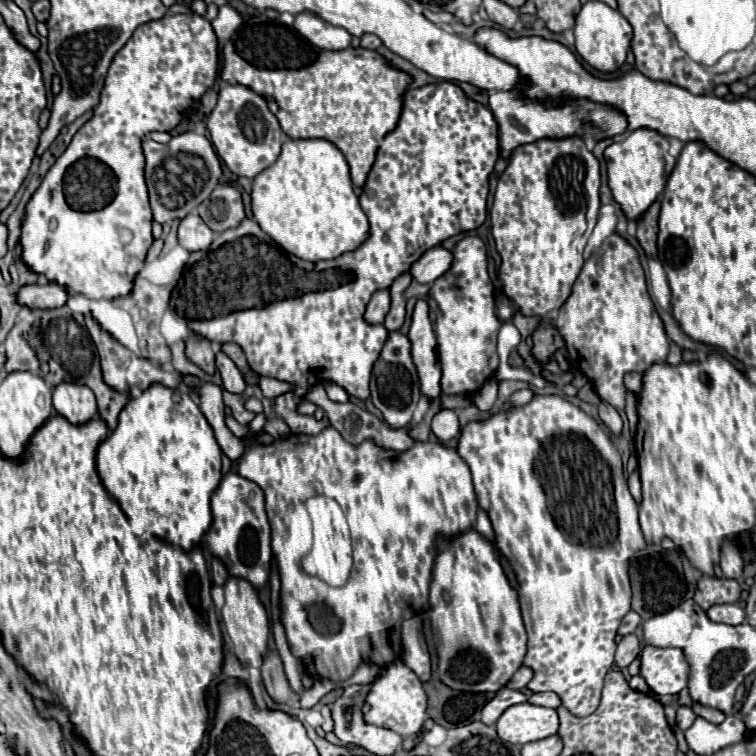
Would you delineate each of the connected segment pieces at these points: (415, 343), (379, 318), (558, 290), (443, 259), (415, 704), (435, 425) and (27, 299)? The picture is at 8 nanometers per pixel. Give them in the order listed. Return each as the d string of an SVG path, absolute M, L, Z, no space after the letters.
M418 299L408 339L412 343L412 359L418 369L420 389L432 401L438 397L440 391L440 361L438 361L436 337L428 317L428 303Z
M390 289L376 291L376 295L372 295L372 299L366 307L364 319L368 323L384 323L384 317L388 311L390 311Z
M580 137L564 141L540 139L530 145L522 145L514 151L506 171L502 173L494 205L490 209L492 235L496 251L502 257L498 277L504 285L504 293L518 307L524 317L538 317L562 307L572 295L572 283L578 279L580 267L584 265L584 247L598 221L600 211L600 167L598 159L586 149Z
M438 245L438 247L432 247L432 251L426 251L410 267L410 273L418 283L434 283L440 275L444 275L452 267L452 259L454 259L452 251Z
M396 661L376 683L372 683L366 695L366 705L370 707L370 711L364 713L364 721L376 727L388 727L402 737L417 736L429 718L427 700L426 691L420 679L402 661Z
M440 411L434 419L432 419L432 433L444 443L454 439L460 433L460 425L458 425L458 417L454 411Z
M58 283L28 285L18 291L18 301L30 309L56 309L68 301L70 293L64 291Z

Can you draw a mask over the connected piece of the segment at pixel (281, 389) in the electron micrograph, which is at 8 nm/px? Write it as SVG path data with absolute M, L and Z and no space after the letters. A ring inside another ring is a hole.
M260 377L258 379L258 387L264 393L264 397L268 397L268 399L274 399L274 397L286 393L286 391L292 391L292 387L288 383L272 379L272 377Z

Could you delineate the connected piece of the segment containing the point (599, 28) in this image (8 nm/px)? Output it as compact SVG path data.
M588 1L582 5L576 25L574 25L574 35L576 35L576 51L578 55L590 63L596 71L600 73L614 73L626 63L626 55L630 51L632 43L632 25L612 7L608 7L602 1Z

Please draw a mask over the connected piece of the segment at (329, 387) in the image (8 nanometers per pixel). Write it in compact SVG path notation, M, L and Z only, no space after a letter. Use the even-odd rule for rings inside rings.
M324 383L324 387L326 387L326 391L328 391L328 397L330 397L334 403L346 403L346 401L350 401L348 393L346 393L342 387L338 387L338 385L334 385L334 383Z

